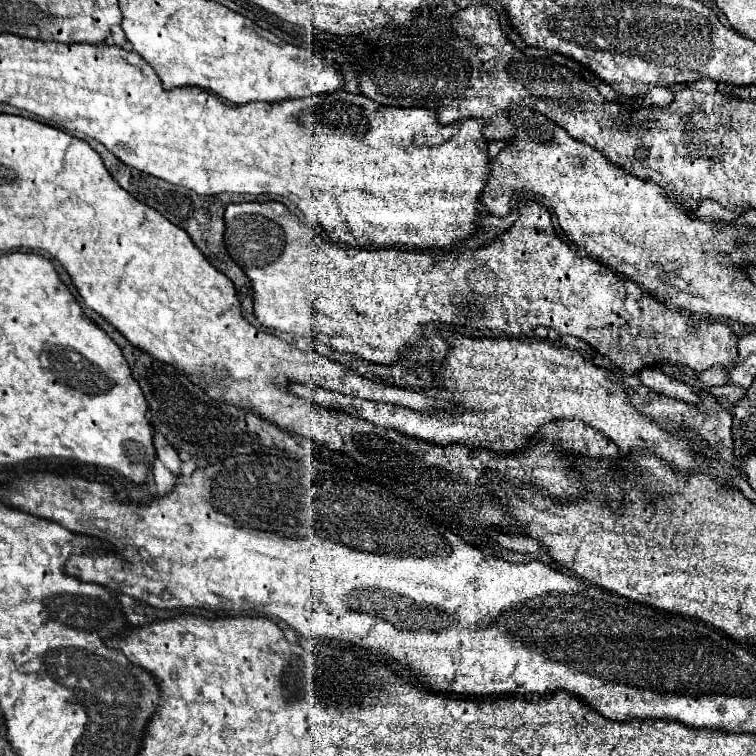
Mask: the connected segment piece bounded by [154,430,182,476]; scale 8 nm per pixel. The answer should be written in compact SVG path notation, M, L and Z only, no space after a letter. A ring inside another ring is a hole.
M154 430L154 448L156 448L156 458L172 472L172 474L180 474L182 470L180 470L180 458L178 458L178 454L176 454L176 450L164 440L164 436L160 436L160 432L156 432Z

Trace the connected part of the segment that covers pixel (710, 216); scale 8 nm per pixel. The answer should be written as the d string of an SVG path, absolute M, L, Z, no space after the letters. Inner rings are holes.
M702 202L700 208L694 212L696 218L704 220L704 222L712 222L712 220L736 220L744 210L724 210L722 206L714 204L714 202Z

